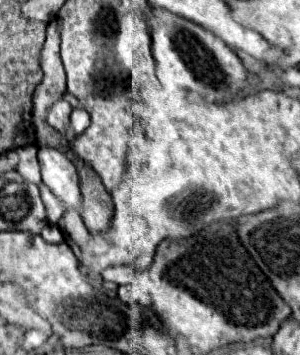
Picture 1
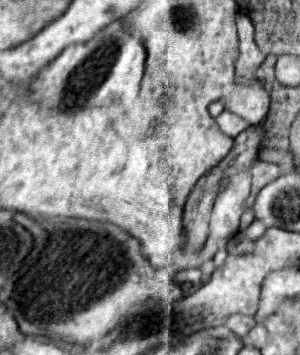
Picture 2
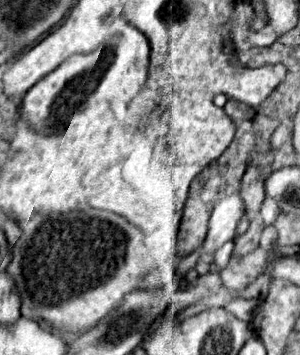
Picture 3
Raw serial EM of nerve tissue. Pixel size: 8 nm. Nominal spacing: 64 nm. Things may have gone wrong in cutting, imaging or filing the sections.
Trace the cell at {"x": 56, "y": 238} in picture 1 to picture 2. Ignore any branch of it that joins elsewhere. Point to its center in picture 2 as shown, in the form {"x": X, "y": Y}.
{"x": 256, "y": 229}

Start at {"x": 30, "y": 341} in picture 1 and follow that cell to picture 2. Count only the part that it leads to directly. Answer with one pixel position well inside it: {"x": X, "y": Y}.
{"x": 257, "y": 336}

